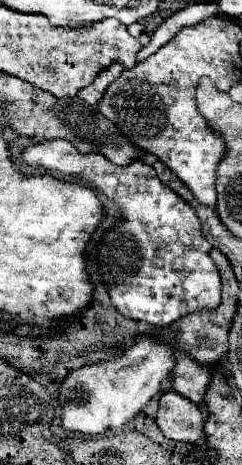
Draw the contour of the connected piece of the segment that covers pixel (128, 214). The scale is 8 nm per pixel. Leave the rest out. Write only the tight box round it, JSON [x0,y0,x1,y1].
[23,140,221,328]

